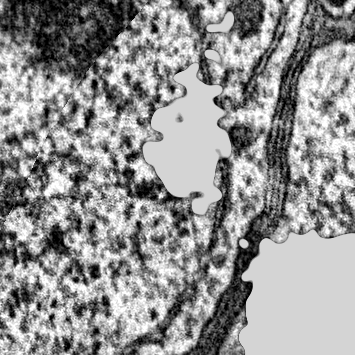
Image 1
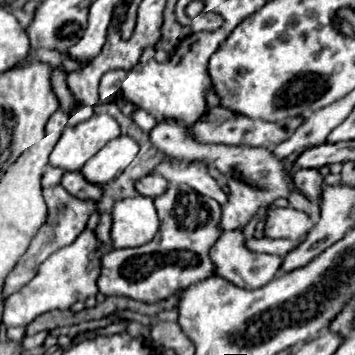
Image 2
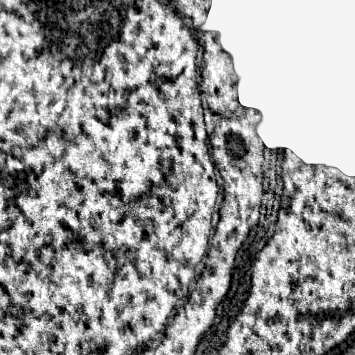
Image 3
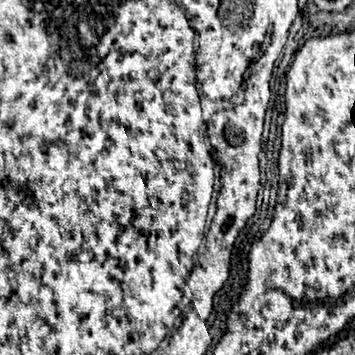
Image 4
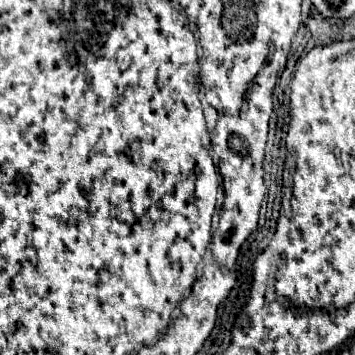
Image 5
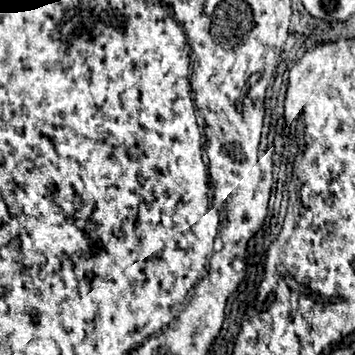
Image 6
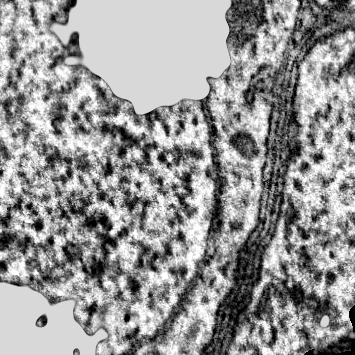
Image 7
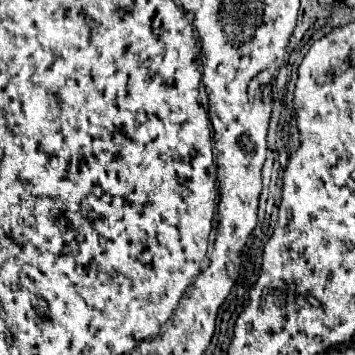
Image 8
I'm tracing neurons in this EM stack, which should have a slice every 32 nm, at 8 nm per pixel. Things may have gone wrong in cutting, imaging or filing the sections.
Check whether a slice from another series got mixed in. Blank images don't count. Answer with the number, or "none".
2

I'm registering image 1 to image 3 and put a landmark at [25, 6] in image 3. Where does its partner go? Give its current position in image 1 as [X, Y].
[20, 16]

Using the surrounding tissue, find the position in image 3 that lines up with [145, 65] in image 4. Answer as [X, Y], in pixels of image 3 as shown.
[149, 76]

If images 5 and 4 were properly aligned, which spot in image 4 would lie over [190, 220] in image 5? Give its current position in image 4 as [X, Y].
[186, 209]

